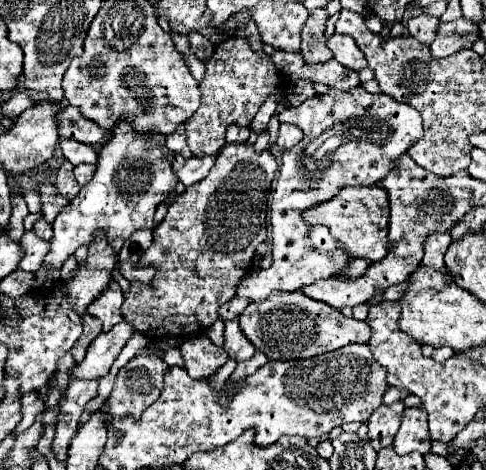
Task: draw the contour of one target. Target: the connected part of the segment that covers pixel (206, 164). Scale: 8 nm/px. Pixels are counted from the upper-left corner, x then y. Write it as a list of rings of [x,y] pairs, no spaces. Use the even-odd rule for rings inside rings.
[[[176,154],[172,158],[172,170],[176,174],[176,178],[184,184],[184,186],[192,186],[196,182],[200,182],[202,178],[206,178],[206,174],[210,172],[214,164],[212,156],[202,156],[202,158],[184,158],[180,154]]]

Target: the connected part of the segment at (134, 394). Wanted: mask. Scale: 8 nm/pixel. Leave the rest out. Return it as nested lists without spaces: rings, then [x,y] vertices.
[[[140,354],[136,358],[132,358],[128,362],[128,366],[122,368],[116,376],[114,390],[108,398],[108,412],[112,416],[120,416],[120,418],[130,416],[134,420],[140,420],[140,414],[158,400],[162,386],[164,386],[166,370],[168,370],[168,364],[162,358],[158,358],[156,354]]]

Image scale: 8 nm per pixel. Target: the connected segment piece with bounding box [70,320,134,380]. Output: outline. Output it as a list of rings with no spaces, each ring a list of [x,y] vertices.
[[[124,320],[116,324],[110,332],[98,334],[96,340],[90,344],[82,364],[72,366],[70,378],[96,380],[96,378],[106,376],[132,334],[134,334],[134,328]]]

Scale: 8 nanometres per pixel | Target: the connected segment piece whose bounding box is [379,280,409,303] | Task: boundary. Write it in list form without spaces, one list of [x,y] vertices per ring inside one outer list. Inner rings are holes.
[[[406,280],[400,284],[390,286],[383,295],[382,300],[379,303],[384,302],[384,300],[398,300],[402,297],[403,293],[407,290],[409,281]]]

